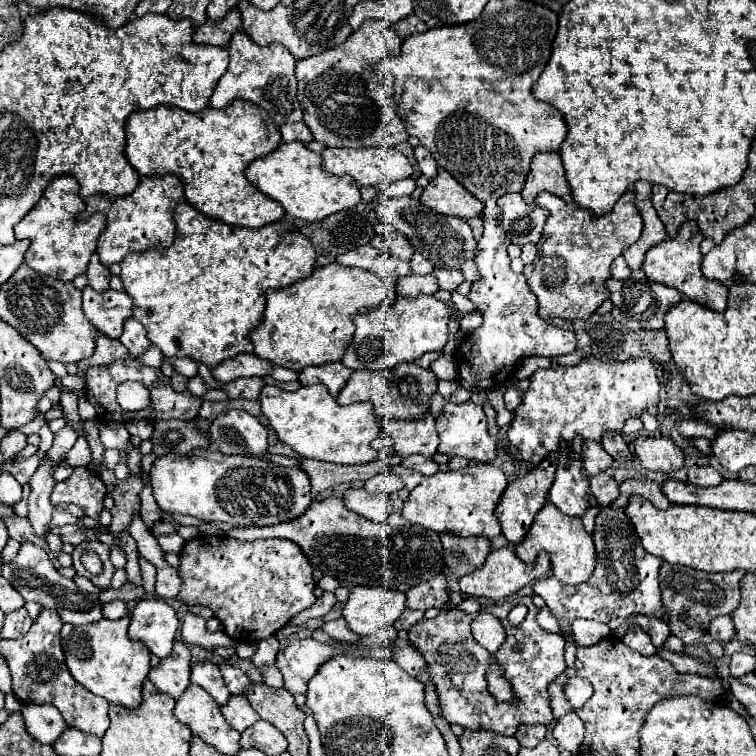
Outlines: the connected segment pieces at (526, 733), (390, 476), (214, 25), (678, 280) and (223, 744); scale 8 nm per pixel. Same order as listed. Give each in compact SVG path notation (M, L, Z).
M523 725L519 727L517 731L517 741L521 743L521 747L535 747L541 739L545 739L545 731L547 727L545 725Z
M379 473L379 475L371 477L371 479L367 479L363 489L367 493L385 493L385 495L391 495L391 493L397 493L399 489L403 489L403 481L395 473Z
M231 9L221 21L205 21L203 25L199 25L193 35L193 41L227 47L231 35L237 31L241 31L241 13L239 9Z
M687 221L683 223L683 227L679 229L679 235L673 239L665 239L659 245L655 245L655 249L651 249L651 253L647 253L645 261L643 261L643 273L647 279L673 287L677 289L681 295L685 295L687 299L713 309L713 311L725 311L727 309L727 287L721 285L719 281L707 281L701 273L701 251L699 245L703 241L703 233L699 231L695 221Z
M189 685L177 699L175 717L185 723L197 737L225 755L239 753L239 733L227 725L217 701L201 687Z

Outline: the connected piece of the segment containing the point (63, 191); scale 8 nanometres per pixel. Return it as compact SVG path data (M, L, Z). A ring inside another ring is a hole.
M71 175L55 177L43 193L43 199L15 225L17 239L29 239L31 245L25 253L25 263L39 275L49 275L59 281L73 281L87 271L89 257L97 247L97 239L105 229L105 215L95 213L85 221L77 219L77 213L85 209L79 197L79 183Z

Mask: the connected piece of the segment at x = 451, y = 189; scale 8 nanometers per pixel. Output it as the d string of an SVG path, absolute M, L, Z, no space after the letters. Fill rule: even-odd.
M439 169L439 175L423 189L421 203L441 215L461 219L471 219L483 211L483 203L467 193L467 189L463 189L463 185L457 183L445 169Z

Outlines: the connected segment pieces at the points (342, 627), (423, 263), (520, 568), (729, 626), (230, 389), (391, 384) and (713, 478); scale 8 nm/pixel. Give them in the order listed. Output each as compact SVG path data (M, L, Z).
M343 617L333 619L333 621L327 621L321 629L323 629L331 639L337 639L337 641L341 641L341 643L351 643L351 641L357 641L357 639L359 639L359 635L355 635L355 633L351 633L351 631L347 629Z
M415 253L411 257L411 269L413 269L413 273L425 275L425 273L431 273L431 263L421 253Z
M503 547L503 549L491 551L489 557L487 557L487 561L485 561L485 565L483 565L481 569L477 569L477 571L465 575L459 583L461 583L461 591L463 591L465 595L489 597L489 599L503 599L503 597L507 597L507 595L511 595L511 593L517 593L517 591L523 589L527 583L545 577L545 575L549 573L549 569L551 569L551 561L549 561L547 553L541 553L539 559L537 559L537 563L527 565L527 563L523 563L523 561L515 555L515 551L513 551L511 547Z
M723 615L723 617L717 617L715 621L711 621L709 625L709 631L707 631L715 641L721 641L721 643L727 643L733 639L735 635L735 627L733 627L733 621L729 615Z
M243 377L225 385L229 399L259 399L259 391L265 385L261 377Z
M399 363L395 369L387 371L353 371L347 385L341 389L337 401L341 405L351 405L355 401L371 401L379 421L391 419L417 419L425 417L431 407L431 397L437 391L437 379L431 371L417 367L415 363Z
M693 465L689 469L687 477L689 477L689 483L697 485L697 487L711 487L711 485L719 485L721 481L725 481L723 475L717 469L713 469L713 467L697 467L697 465Z

